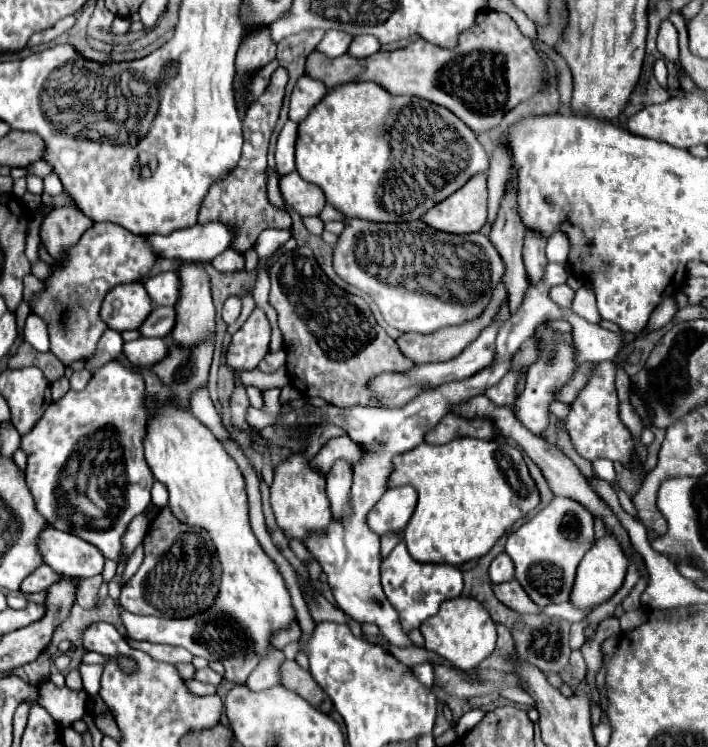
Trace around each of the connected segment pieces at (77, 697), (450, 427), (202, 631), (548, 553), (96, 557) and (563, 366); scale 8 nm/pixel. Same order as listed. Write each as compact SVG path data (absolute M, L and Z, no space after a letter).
M47 679L37 685L37 695L37 702L59 723L61 729L89 713L89 695L85 689L73 691L67 685L57 687L51 679Z
M447 413L435 429L427 433L427 443L443 445L459 437L477 437L477 439L495 439L495 429L489 421L465 421L457 415Z
M137 367L145 381L145 401L153 401L151 413L147 413L145 425L145 459L155 475L167 487L168 505L175 517L183 523L199 525L209 531L223 567L219 595L215 605L201 615L189 619L151 619L129 613L119 603L119 581L130 555L143 542L149 529L145 515L136 516L128 525L121 542L121 563L115 577L109 582L109 597L119 609L121 621L127 629L127 637L135 641L165 643L185 647L191 655L221 661L225 667L223 681L245 683L259 659L271 649L269 635L275 629L287 627L295 619L289 591L283 583L277 565L265 555L253 529L249 525L249 505L245 493L245 481L237 463L225 453L217 437L185 407L175 401L173 391L149 369Z
M555 497L545 509L509 535L505 553L515 563L515 577L527 595L539 607L545 607L569 601L577 565L593 543L593 515L573 499Z
M45 525L43 533L39 535L39 551L43 561L63 577L89 579L103 573L105 557L101 551L77 535Z
M553 343L551 347L543 349L543 355L539 357L539 363L535 363L535 367L531 367L531 371L527 371L527 381L525 381L523 395L519 395L519 399L515 399L515 403L513 403L513 413L521 421L521 425L525 425L535 435L543 433L543 429L549 423L547 421L549 403L555 401L555 393L571 379L571 373L575 369L577 369L577 365L573 363L573 347L571 345Z

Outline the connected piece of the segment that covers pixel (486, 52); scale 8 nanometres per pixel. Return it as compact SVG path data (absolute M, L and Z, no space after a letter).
M483 9L477 15L475 23L459 35L453 49L443 49L425 39L417 39L403 51L379 51L363 59L351 57L349 53L331 59L319 51L311 51L307 55L305 73L311 79L323 81L327 89L333 89L337 83L375 81L397 95L419 95L453 111L477 135L493 129L495 123L501 123L503 115L535 95L545 79L545 69L533 41L519 31L509 15L491 9Z

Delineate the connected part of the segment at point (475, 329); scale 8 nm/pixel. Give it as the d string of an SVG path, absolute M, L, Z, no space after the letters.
M499 281L497 283L497 287L493 289L493 295L491 295L491 303L487 305L487 309L477 317L477 319L473 319L473 321L467 321L465 325L459 325L459 327L443 327L443 329L439 329L439 331L435 331L435 333L431 333L431 335L421 335L421 333L403 333L401 337L399 337L399 347L401 347L401 351L403 351L403 355L407 355L407 357L411 357L411 359L415 359L415 363L417 365L421 365L421 363L443 363L443 361L451 361L451 359L455 359L469 343L473 343L477 337L479 337L479 333L495 319L495 315L499 313L499 309L501 309L501 305L503 303L507 303L507 299L509 299L509 295L507 295L507 289L505 289L505 283L503 281Z

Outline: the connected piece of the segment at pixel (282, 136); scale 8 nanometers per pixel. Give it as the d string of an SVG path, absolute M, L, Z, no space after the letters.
M287 121L285 127L279 133L277 149L275 149L275 161L281 175L287 175L295 171L295 139L297 139L297 127L299 123Z

